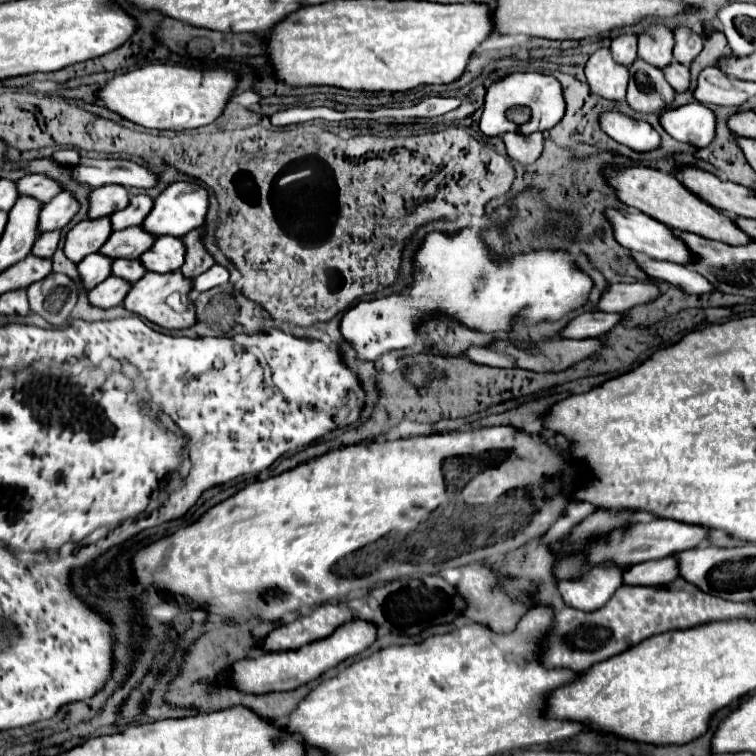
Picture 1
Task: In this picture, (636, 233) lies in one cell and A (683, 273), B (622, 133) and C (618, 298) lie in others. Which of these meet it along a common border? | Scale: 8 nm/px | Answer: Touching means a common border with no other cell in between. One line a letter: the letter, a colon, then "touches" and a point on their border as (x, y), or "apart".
A: touches (657, 259)
B: apart
C: apart

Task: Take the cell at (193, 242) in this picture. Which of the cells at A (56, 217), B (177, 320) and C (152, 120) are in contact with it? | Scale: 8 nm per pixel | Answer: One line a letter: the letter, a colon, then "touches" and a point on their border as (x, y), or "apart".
A: apart
B: touches (184, 276)
C: apart

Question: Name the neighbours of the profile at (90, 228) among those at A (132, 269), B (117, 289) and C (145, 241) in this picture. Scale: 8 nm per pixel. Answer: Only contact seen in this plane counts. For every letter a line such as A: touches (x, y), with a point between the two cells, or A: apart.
A: apart
B: apart
C: touches (104, 242)

